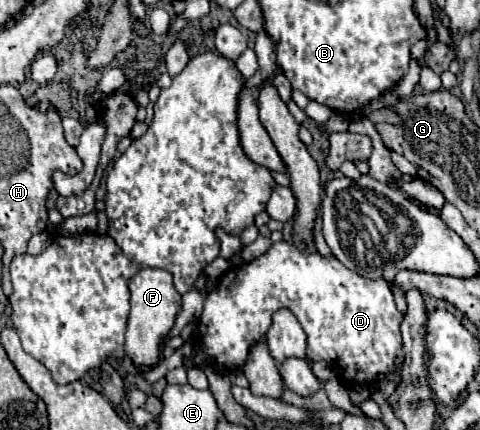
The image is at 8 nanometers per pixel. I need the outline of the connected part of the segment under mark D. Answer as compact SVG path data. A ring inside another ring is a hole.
M274 242L262 256L242 266L232 266L226 270L218 286L206 294L204 312L198 324L198 336L204 352L212 358L212 364L218 368L236 372L242 370L248 358L248 352L254 344L264 342L268 328L272 326L272 314L278 310L290 310L302 330L308 336L308 358L312 362L328 362L340 376L342 384L352 390L358 386L368 386L384 380L386 374L396 384L402 382L402 362L404 362L404 344L400 334L400 324L404 314L396 308L392 288L384 278L370 280L352 270L348 270L336 256L320 256L318 252L306 252L294 242Z

